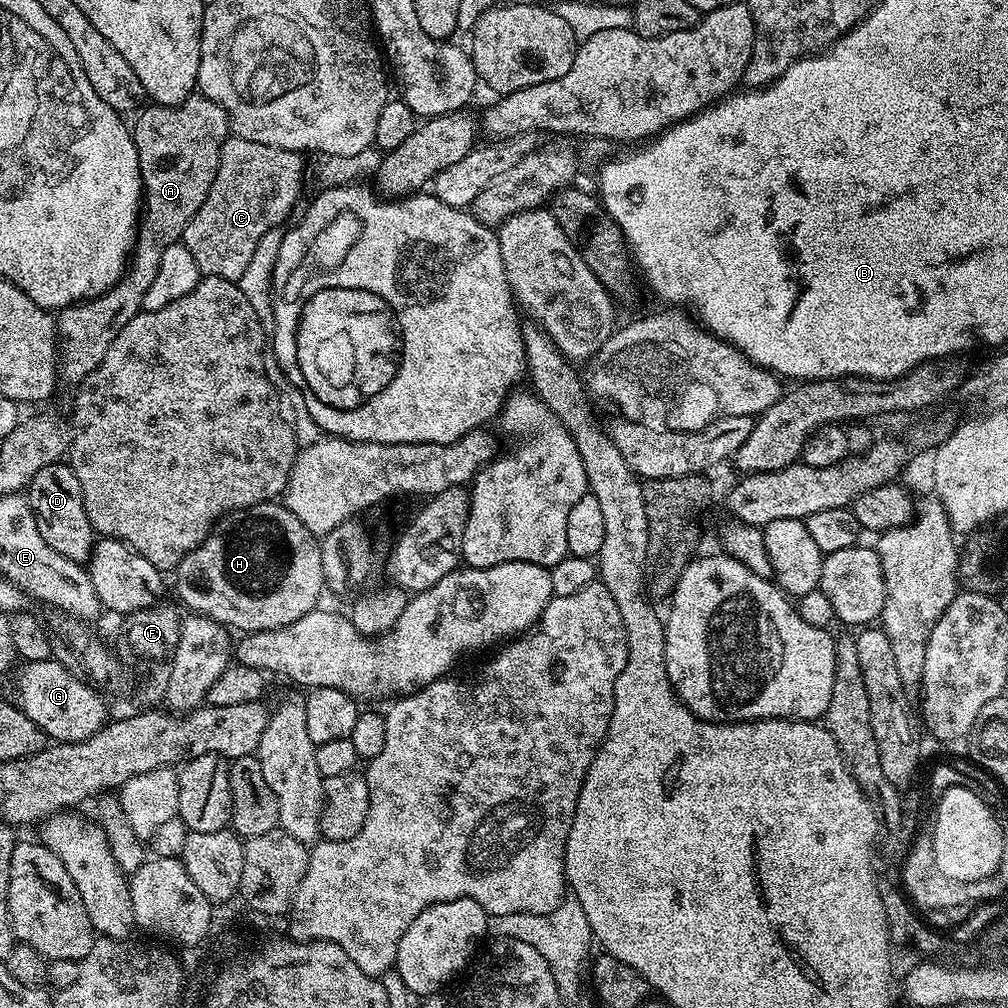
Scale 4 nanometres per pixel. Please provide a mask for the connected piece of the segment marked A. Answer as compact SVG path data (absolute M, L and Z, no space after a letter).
M199 94L187 96L174 106L148 106L130 131L138 150L142 211L127 269L120 281L101 296L82 300L55 313L58 376L71 386L79 385L92 373L93 367L106 358L106 350L110 342L114 342L118 330L142 311L142 301L158 275L163 252L181 243L190 218L194 218L198 206L202 206L206 194L210 194L214 174L218 174L222 146L230 135L226 110L222 110L218 102L210 102L210 98Z

